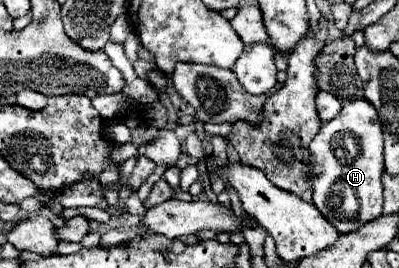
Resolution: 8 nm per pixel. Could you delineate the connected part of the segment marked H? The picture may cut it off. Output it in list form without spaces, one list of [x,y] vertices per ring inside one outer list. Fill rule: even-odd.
[[[355,99],[343,105],[333,121],[321,125],[311,143],[313,159],[313,205],[337,227],[351,231],[369,219],[381,215],[383,209],[383,131],[375,107],[367,99]]]

